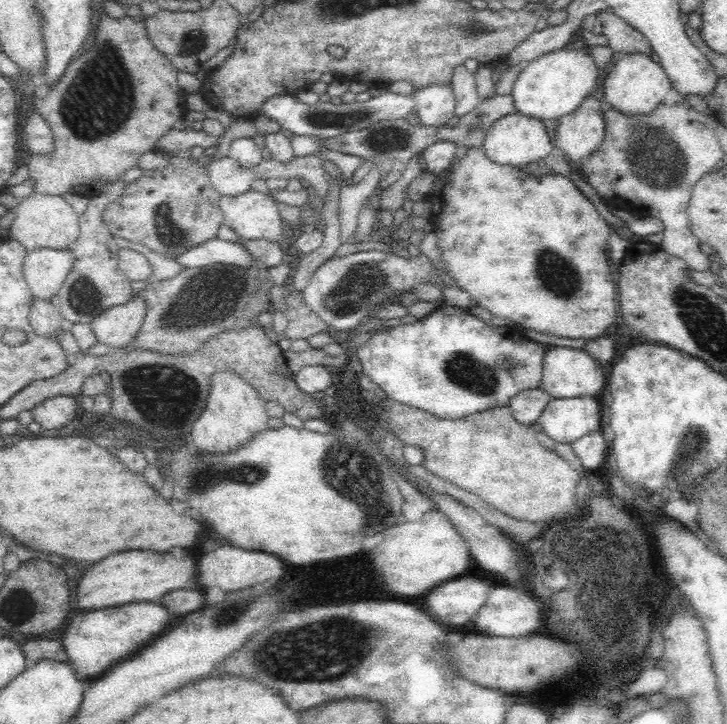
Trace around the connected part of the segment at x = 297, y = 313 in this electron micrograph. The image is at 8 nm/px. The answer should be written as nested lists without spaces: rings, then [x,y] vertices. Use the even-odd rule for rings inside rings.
[[[294,308],[290,310],[290,322],[286,336],[288,340],[308,340],[320,332],[330,332],[330,326],[310,308]]]

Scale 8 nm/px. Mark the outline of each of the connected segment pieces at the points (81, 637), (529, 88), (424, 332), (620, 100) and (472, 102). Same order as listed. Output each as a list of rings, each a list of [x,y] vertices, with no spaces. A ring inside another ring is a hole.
[[[136,602],[136,604],[124,604],[116,608],[102,608],[92,612],[82,612],[74,616],[64,630],[62,642],[60,640],[32,640],[24,644],[24,656],[28,662],[28,668],[32,664],[38,664],[40,660],[56,660],[60,664],[68,664],[74,668],[74,672],[80,676],[96,676],[102,672],[108,672],[118,662],[124,662],[132,654],[138,654],[144,650],[156,636],[160,636],[170,622],[170,614],[166,606],[154,604],[154,602]]]
[[[558,48],[532,64],[528,64],[516,78],[514,90],[512,90],[512,100],[516,106],[516,112],[522,116],[530,116],[536,120],[560,120],[574,110],[580,108],[584,98],[588,98],[590,90],[596,88],[598,80],[598,70],[594,66],[592,56],[586,50],[566,50]]]
[[[446,304],[438,306],[438,310],[426,318],[414,320],[414,324],[382,328],[360,344],[354,356],[362,366],[362,374],[382,388],[386,398],[430,412],[442,420],[458,420],[490,408],[504,408],[518,392],[540,388],[546,352],[548,346],[530,340],[526,334],[516,332],[516,328],[494,328],[462,308]]]
[[[626,54],[626,58],[618,60],[610,70],[606,84],[604,84],[604,100],[610,108],[616,108],[624,116],[648,116],[652,114],[664,100],[666,94],[672,90],[672,82],[666,76],[664,68],[654,64],[646,54]]]
[[[458,64],[452,70],[450,84],[452,84],[452,92],[456,96],[456,116],[462,118],[468,112],[472,112],[476,106],[480,106],[482,100],[480,100],[478,88],[476,88],[476,78],[464,64]]]

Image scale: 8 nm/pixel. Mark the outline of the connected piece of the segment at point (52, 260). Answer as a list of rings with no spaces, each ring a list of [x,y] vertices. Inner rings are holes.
[[[38,248],[26,254],[24,260],[24,278],[34,294],[34,300],[52,302],[52,296],[64,286],[68,272],[74,266],[74,252],[70,250],[52,250],[52,248]]]

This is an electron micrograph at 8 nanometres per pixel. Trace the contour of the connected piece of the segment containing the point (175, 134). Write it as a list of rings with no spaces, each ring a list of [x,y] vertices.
[[[178,126],[176,130],[168,132],[168,136],[164,136],[158,144],[156,144],[156,152],[164,152],[164,154],[172,154],[172,152],[180,152],[180,150],[192,150],[196,146],[208,150],[210,146],[218,144],[220,138],[206,134],[204,130],[186,130],[182,126]]]

